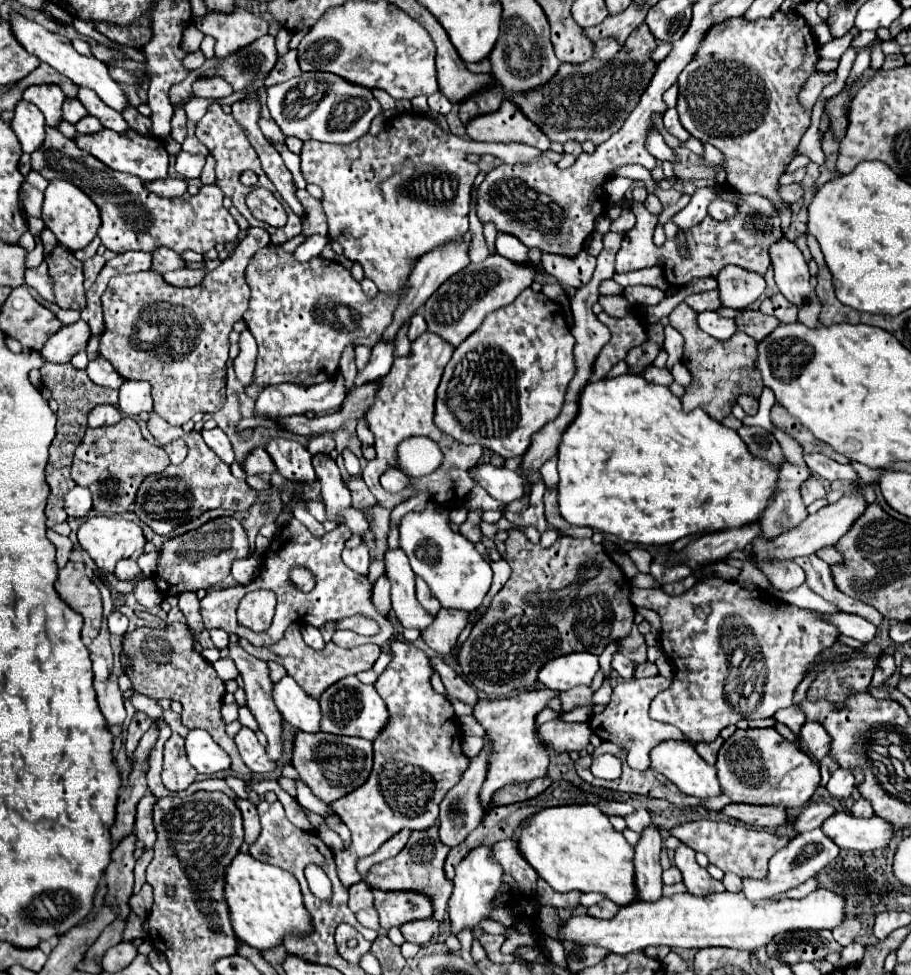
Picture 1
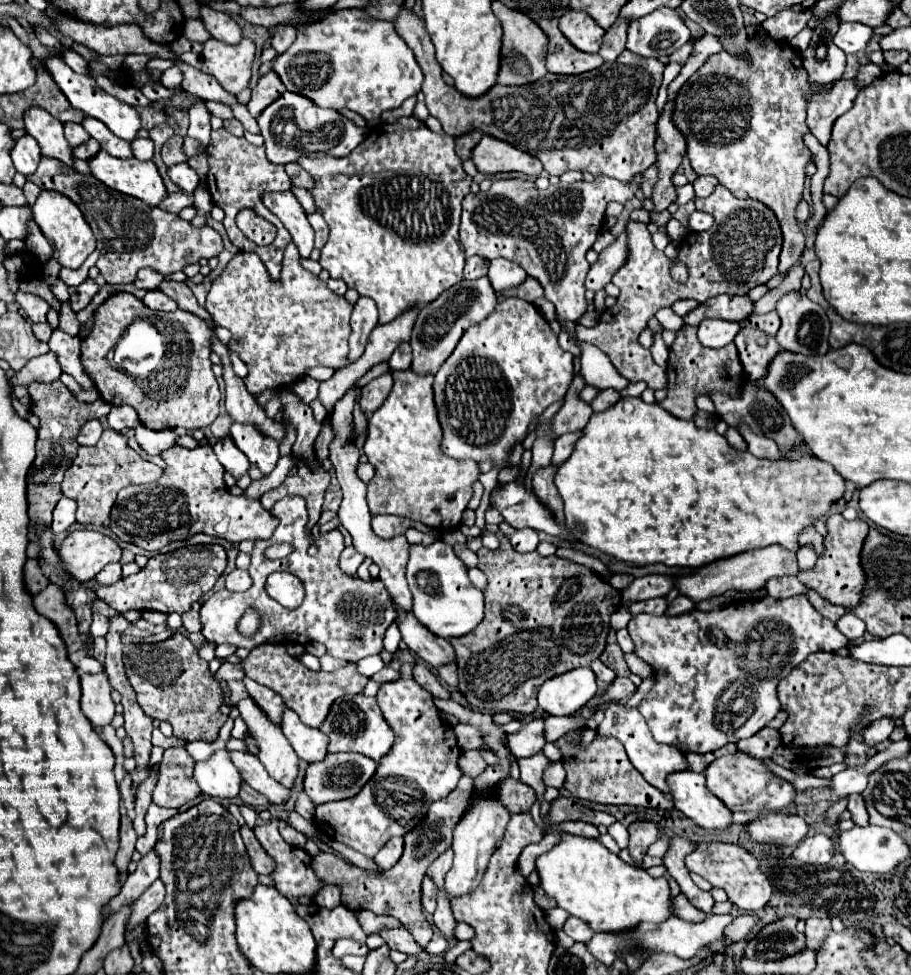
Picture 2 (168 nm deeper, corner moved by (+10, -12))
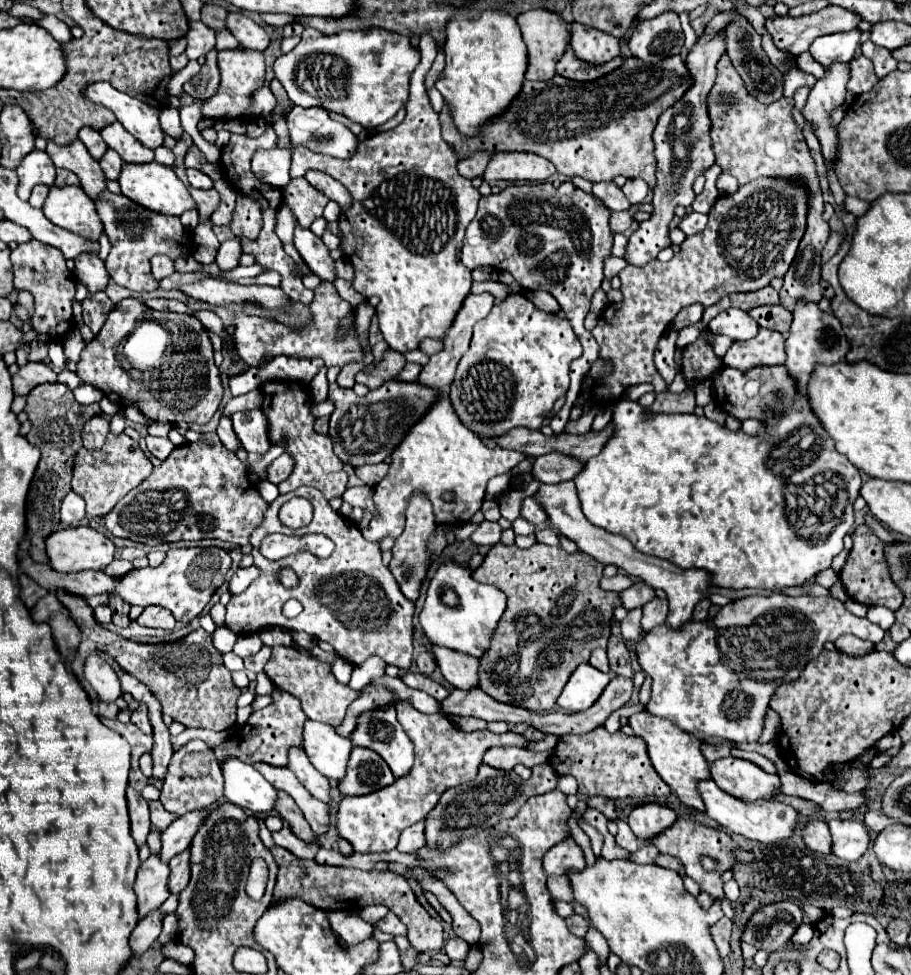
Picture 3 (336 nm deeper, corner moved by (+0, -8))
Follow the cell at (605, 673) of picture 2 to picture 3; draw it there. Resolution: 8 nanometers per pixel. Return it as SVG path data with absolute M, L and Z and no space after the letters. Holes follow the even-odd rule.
M595 649L595 651L591 653L589 665L597 667L597 669L599 669L599 671L603 671L603 673L609 673L609 665L607 665L607 655L605 655L605 649Z

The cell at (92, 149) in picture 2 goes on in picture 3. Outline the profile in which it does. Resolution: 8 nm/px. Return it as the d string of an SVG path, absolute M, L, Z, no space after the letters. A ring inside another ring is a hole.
M107 149L107 153L105 153L103 159L99 161L99 165L101 165L103 173L107 175L107 179L111 179L111 181L117 181L117 179L119 179L119 171L121 171L121 167L123 167L123 161L119 159L119 155L117 155L115 151Z

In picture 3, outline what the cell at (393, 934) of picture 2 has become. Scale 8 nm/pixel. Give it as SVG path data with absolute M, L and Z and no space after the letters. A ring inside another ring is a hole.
M389 911L383 919L379 919L379 923L375 923L375 927L383 933L391 933L391 935L407 935L407 927Z

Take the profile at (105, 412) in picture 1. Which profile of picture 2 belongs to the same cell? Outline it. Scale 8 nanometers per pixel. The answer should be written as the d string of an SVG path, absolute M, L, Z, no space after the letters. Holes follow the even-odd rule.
M91 419L89 423L85 423L77 435L77 441L79 445L93 445L97 443L97 439L101 439L101 433L103 433L103 425L101 421L97 419Z

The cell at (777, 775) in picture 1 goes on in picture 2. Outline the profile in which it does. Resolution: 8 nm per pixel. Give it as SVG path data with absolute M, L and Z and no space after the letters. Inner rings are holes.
M737 751L737 753L727 753L719 759L715 759L707 769L707 787L709 791L719 797L729 811L779 811L795 803L795 785L791 781L785 781L777 777L763 759L757 759L749 753Z

